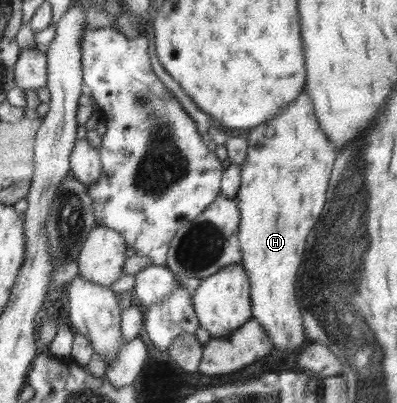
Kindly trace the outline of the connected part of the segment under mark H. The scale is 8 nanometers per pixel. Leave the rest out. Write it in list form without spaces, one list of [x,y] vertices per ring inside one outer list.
[[[305,89],[276,117],[250,128],[245,137],[248,151],[240,166],[241,184],[236,194],[240,211],[237,236],[243,253],[241,264],[250,278],[252,318],[266,330],[272,347],[290,353],[306,340],[295,297],[296,272],[306,238],[326,206],[335,146],[320,128]]]

